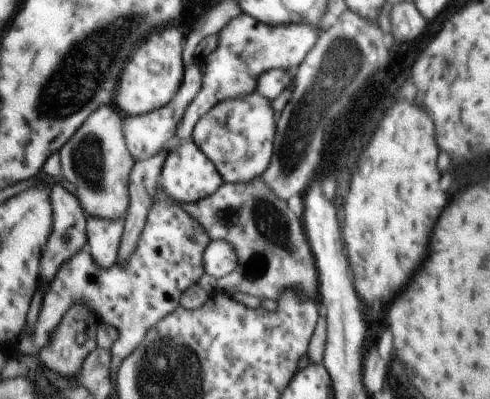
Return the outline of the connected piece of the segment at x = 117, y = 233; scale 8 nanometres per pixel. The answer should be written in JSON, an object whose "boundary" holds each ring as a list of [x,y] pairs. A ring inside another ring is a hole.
{"boundary":[[[86,216],[87,251],[99,267],[114,266],[118,260],[124,224],[123,217],[103,219]]]}

